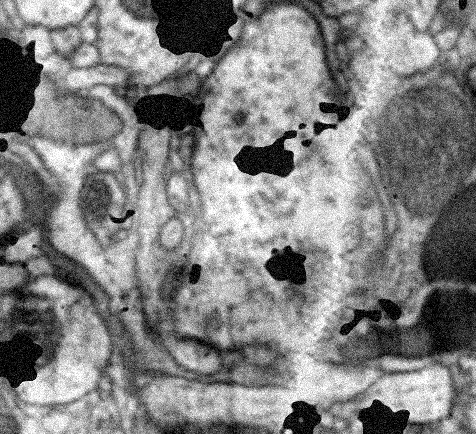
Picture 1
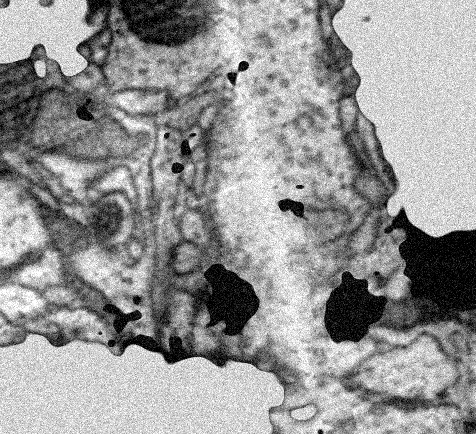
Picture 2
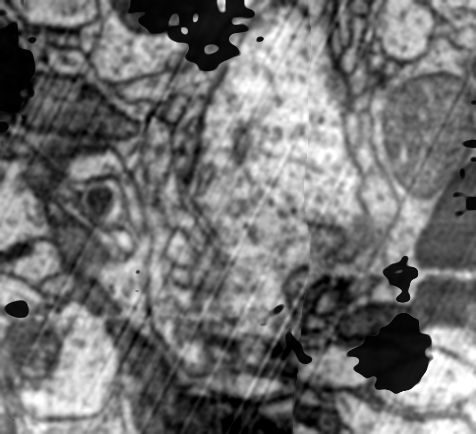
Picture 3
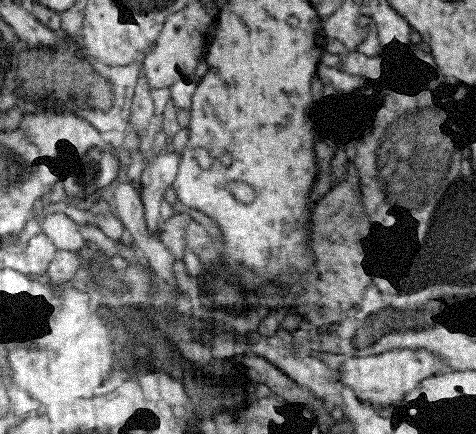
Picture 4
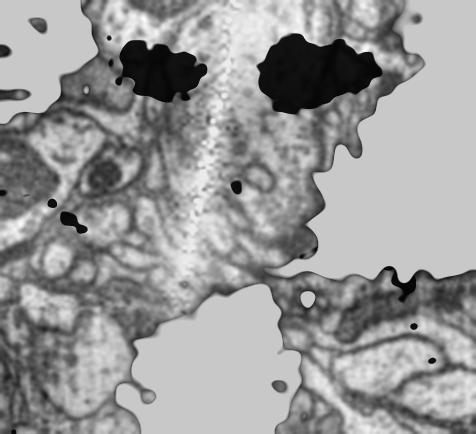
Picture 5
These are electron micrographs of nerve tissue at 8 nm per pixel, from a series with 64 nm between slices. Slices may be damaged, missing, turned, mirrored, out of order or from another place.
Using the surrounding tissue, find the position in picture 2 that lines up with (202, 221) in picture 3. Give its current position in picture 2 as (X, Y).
(213, 232)

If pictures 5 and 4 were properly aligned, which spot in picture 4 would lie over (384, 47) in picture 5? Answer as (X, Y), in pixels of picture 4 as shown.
(368, 65)

